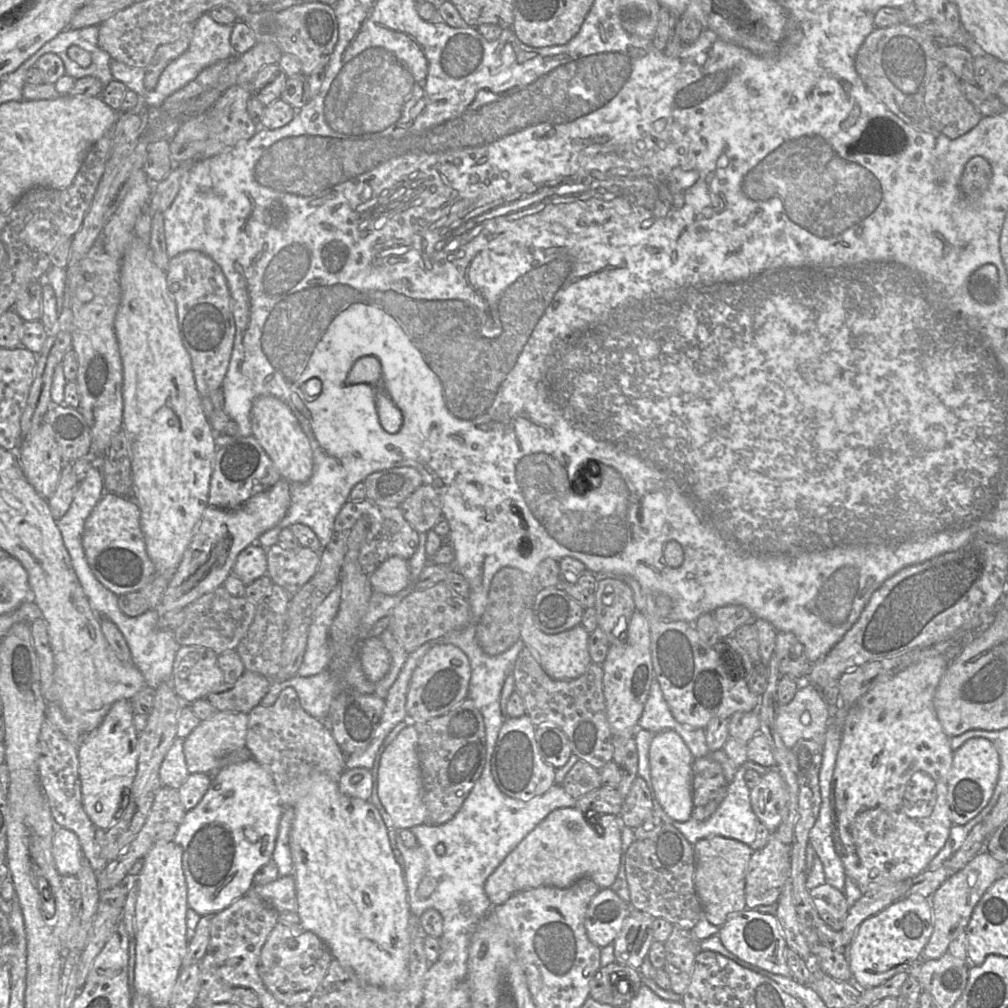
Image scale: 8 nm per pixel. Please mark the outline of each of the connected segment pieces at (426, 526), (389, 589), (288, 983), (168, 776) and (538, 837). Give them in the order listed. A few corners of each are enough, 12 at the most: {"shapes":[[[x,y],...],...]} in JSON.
{"shapes":[[[423,484],[400,510],[418,533],[443,517],[439,494]],[[392,556],[370,575],[374,592],[410,585],[408,560]],[[279,914],[260,953],[264,987],[285,1006],[306,1006],[333,957]],[[177,737],[161,763],[164,787],[178,790],[188,775],[183,739]],[[559,808],[487,878],[493,906],[615,882],[622,823]]]}

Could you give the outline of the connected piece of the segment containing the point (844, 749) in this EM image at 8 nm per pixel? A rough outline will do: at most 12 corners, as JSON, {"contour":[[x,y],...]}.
{"contour":[[944,651],[850,709],[832,837],[859,888],[927,869],[953,825]]}

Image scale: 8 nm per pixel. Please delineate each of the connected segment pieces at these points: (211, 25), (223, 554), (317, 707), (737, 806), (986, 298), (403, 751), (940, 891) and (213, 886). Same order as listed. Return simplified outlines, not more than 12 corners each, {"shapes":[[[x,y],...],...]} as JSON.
{"shapes":[[[208,13],[187,50],[163,70],[145,103],[158,109],[206,67],[238,56],[232,25]],[[280,480],[237,508],[208,506],[155,609],[222,587],[289,505]],[[327,669],[310,677],[271,680],[260,705],[273,705],[280,692],[296,691],[308,715],[325,721],[343,674]],[[747,760],[706,820],[662,822],[692,845],[712,836],[750,845],[758,820],[744,774],[771,770]],[[994,265],[973,270],[963,288],[979,303],[995,300],[998,273]],[[417,731],[380,755],[377,795],[396,829],[425,822]],[[978,853],[930,898],[933,932],[922,959],[948,953],[972,911],[1001,877]],[[254,758],[216,771],[173,837],[213,916],[272,860],[283,809]]]}

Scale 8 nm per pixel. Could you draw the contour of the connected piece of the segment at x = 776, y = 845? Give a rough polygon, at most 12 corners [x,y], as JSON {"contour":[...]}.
{"contour":[[771,832],[745,875],[747,908],[777,903],[790,846]]}

